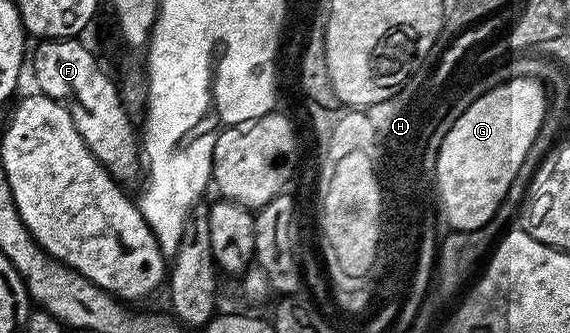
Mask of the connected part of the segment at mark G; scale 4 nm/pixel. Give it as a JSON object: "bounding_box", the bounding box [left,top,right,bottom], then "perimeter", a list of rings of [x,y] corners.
{"bounding_box":[435,77,547,232],"perimeter":[[[532,77],[504,81],[472,102],[448,130],[435,162],[436,200],[454,230],[471,232],[496,214],[545,120],[547,89]]]}

